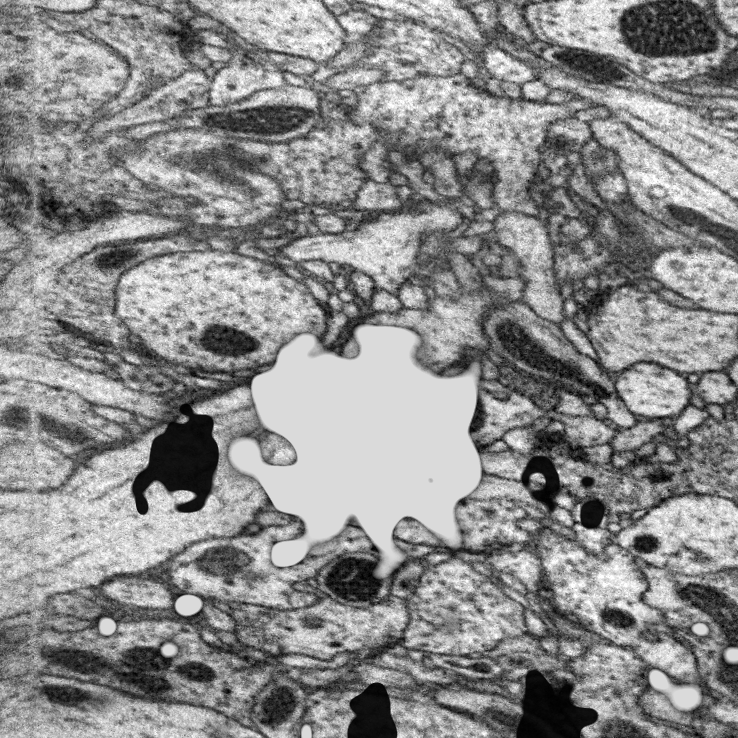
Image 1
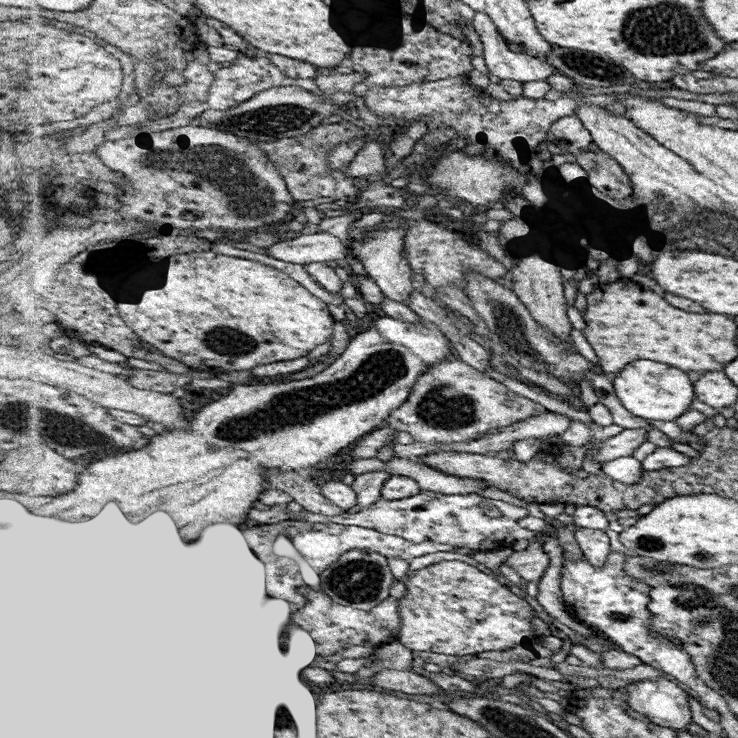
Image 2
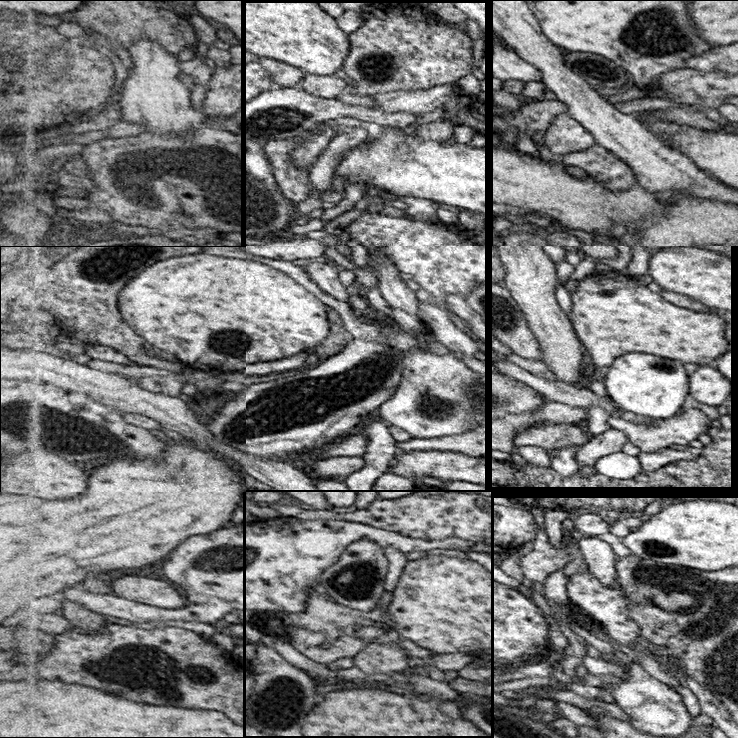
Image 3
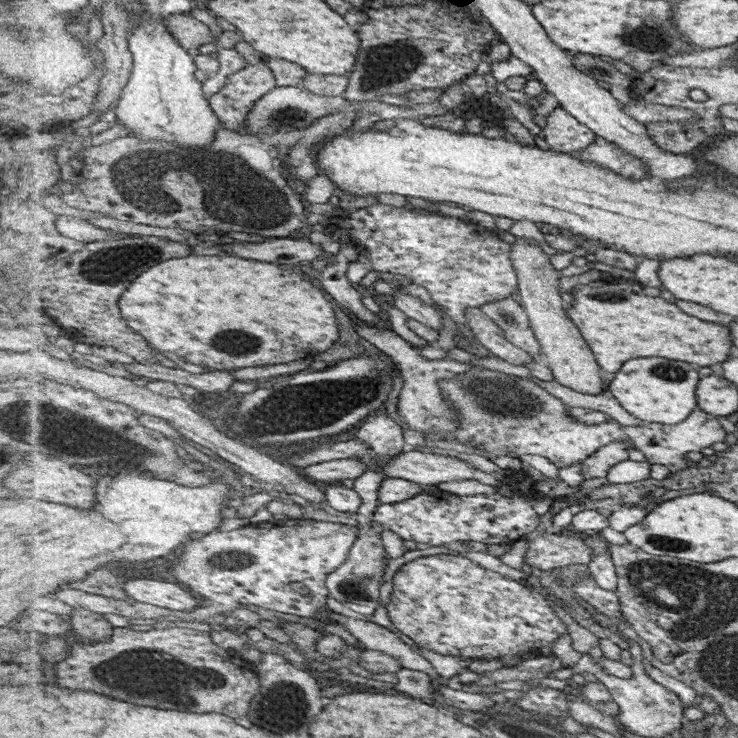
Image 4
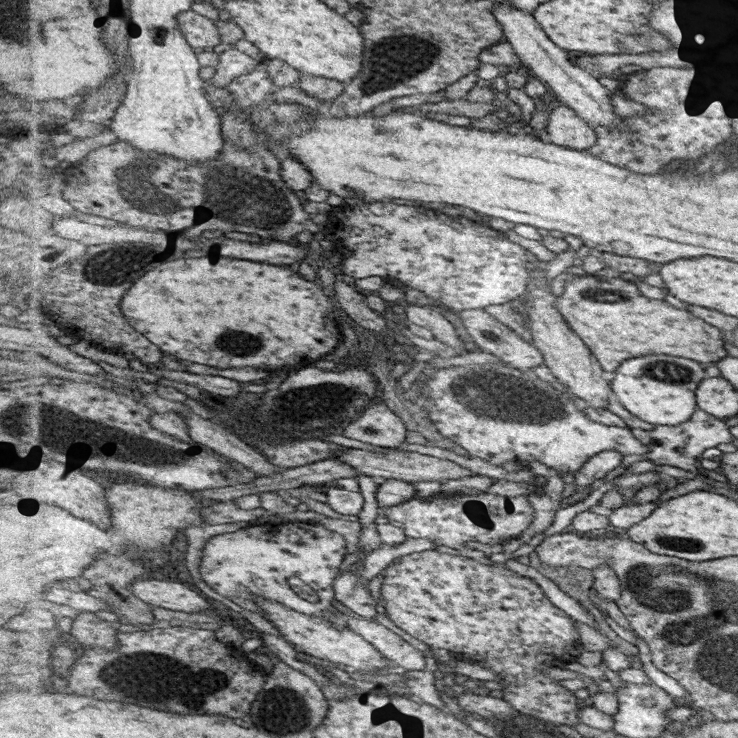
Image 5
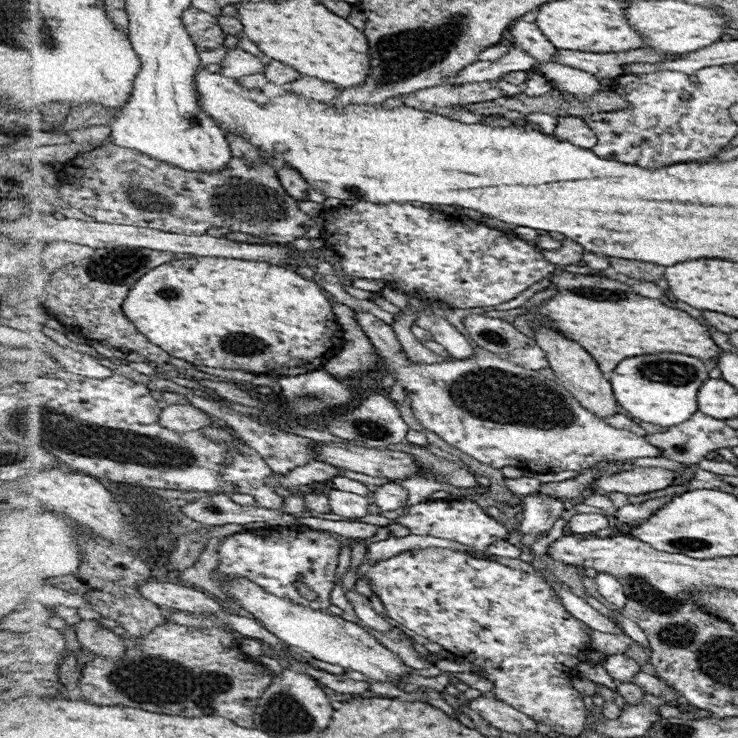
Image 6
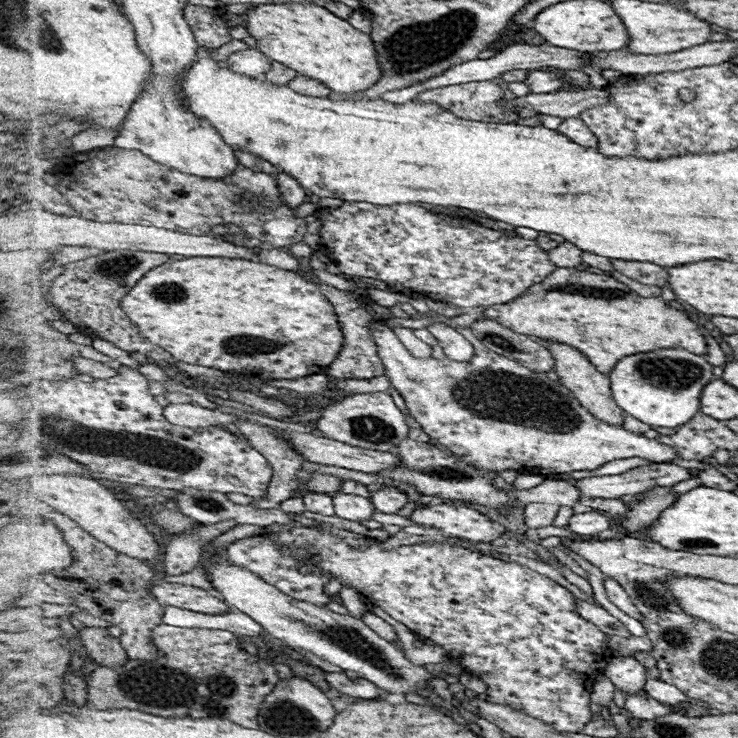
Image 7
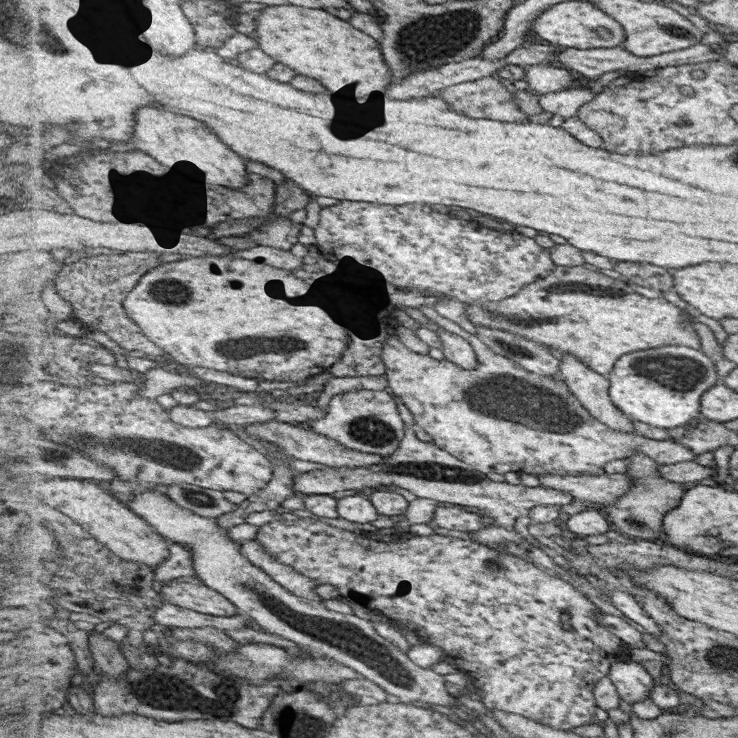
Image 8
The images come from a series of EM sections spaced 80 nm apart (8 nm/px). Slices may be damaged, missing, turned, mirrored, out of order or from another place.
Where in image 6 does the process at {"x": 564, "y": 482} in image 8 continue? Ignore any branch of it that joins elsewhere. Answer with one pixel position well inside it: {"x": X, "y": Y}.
{"x": 635, "y": 481}

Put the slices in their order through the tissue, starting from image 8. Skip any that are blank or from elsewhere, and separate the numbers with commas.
8, 7, 6, 5, 4, 3, 2, 1

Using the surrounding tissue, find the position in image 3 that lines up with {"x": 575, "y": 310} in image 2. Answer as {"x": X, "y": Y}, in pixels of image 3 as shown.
{"x": 568, "y": 304}

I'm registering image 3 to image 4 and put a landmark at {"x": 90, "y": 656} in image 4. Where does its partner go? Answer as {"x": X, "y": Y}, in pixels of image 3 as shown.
{"x": 87, "y": 655}

